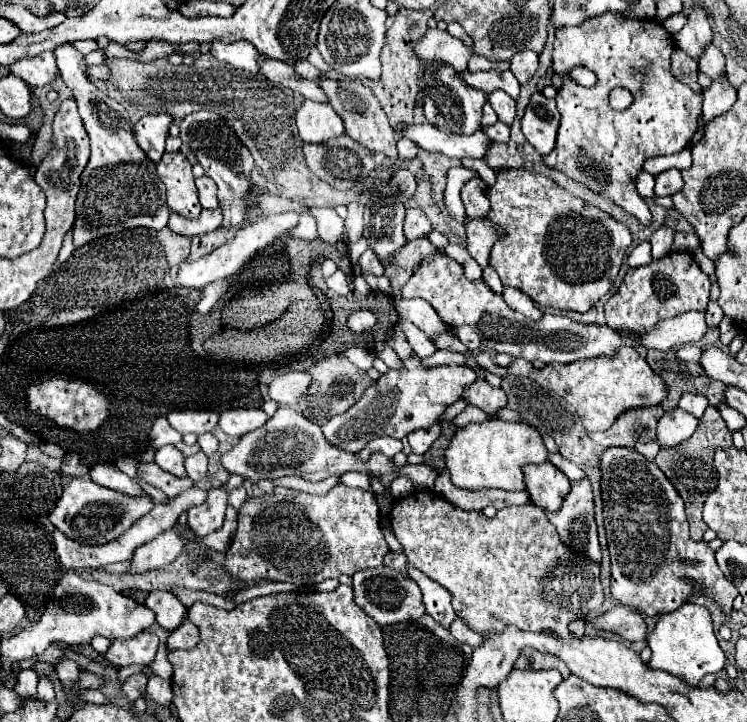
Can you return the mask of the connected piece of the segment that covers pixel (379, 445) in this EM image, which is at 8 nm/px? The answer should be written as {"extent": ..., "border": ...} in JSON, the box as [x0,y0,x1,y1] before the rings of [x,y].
{"extent":[360,436,402,460],"border":[[[390,436],[376,438],[376,440],[372,440],[364,450],[360,450],[360,456],[366,460],[372,452],[382,452],[382,454],[386,454],[388,458],[394,458],[398,452],[402,452],[402,442],[400,442],[400,440],[394,440],[394,438],[390,438]]]}

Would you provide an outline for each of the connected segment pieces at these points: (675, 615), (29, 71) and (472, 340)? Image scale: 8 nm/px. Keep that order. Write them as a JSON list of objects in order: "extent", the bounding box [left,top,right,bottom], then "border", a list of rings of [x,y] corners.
[{"extent":[648,602,725,686],"border":[[[686,602],[678,610],[660,616],[656,628],[650,632],[648,646],[652,650],[652,658],[648,662],[650,668],[666,670],[674,676],[680,676],[690,686],[698,686],[698,682],[706,674],[720,672],[725,667],[725,654],[718,646],[718,640],[716,640],[714,628],[712,628],[710,610],[700,604]]]},{"extent":[10,52,58,88],"border":[[[52,52],[34,56],[34,58],[18,60],[16,64],[10,66],[10,70],[12,70],[12,74],[22,78],[32,88],[52,84],[56,74],[58,74],[58,66],[54,62],[54,54]]]},{"extent":[454,326,480,352],"border":[[[460,326],[460,328],[456,328],[456,334],[454,334],[454,336],[456,336],[470,352],[480,346],[480,338],[478,338],[478,334],[474,332],[474,328],[470,328],[470,326]]]}]

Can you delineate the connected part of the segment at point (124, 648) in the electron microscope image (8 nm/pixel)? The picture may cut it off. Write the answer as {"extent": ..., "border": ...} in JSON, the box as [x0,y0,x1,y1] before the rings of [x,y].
{"extent":[104,632,158,668],"border":[[[140,632],[130,640],[114,638],[104,658],[118,668],[132,666],[132,664],[146,666],[146,664],[152,664],[156,650],[158,650],[158,638],[154,634]]]}

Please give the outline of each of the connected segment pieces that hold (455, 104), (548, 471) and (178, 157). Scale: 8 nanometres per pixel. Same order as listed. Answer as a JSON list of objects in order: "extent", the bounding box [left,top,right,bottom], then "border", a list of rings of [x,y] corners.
[{"extent":[418,62,486,134],"border":[[[430,62],[430,70],[424,70],[422,76],[418,78],[424,96],[424,114],[432,126],[444,132],[474,134],[476,130],[480,130],[480,118],[486,94],[482,94],[482,90],[466,86],[466,82],[458,78],[458,74],[460,72],[456,72],[452,66],[442,66],[442,62]]]},{"extent":[524,462,570,512],"border":[[[550,462],[524,466],[524,476],[532,502],[550,512],[558,510],[566,494],[570,494],[568,478],[556,466],[550,466]]]},{"extent":[156,152,202,218],"border":[[[180,152],[164,154],[156,172],[166,186],[168,206],[184,218],[198,218],[202,206],[198,202],[192,164],[188,162],[188,158],[182,156]]]}]

